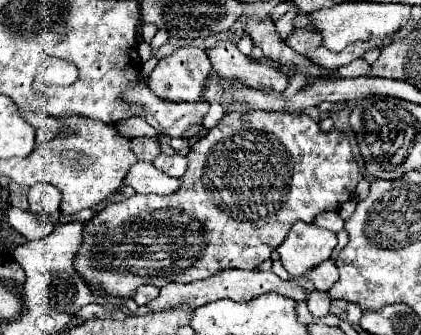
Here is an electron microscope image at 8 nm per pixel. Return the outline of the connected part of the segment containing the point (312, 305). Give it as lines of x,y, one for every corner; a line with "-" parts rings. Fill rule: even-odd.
311,292
309,300
307,300
309,312
313,314
313,318
323,318
329,316
329,298
325,296
325,292

